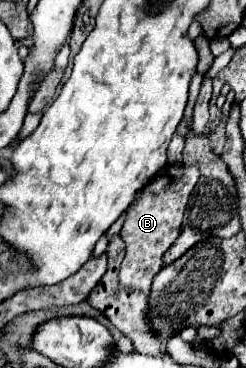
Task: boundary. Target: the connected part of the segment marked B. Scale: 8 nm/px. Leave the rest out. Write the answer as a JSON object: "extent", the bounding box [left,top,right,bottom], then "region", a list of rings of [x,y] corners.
{"extent":[119,164,199,294],"region":[[[165,164],[157,176],[141,190],[139,198],[127,210],[121,238],[125,240],[125,258],[121,262],[119,280],[125,286],[141,288],[141,292],[149,294],[149,284],[153,276],[163,268],[163,254],[177,240],[181,232],[183,214],[187,208],[187,200],[191,190],[199,180],[197,164]]]}

